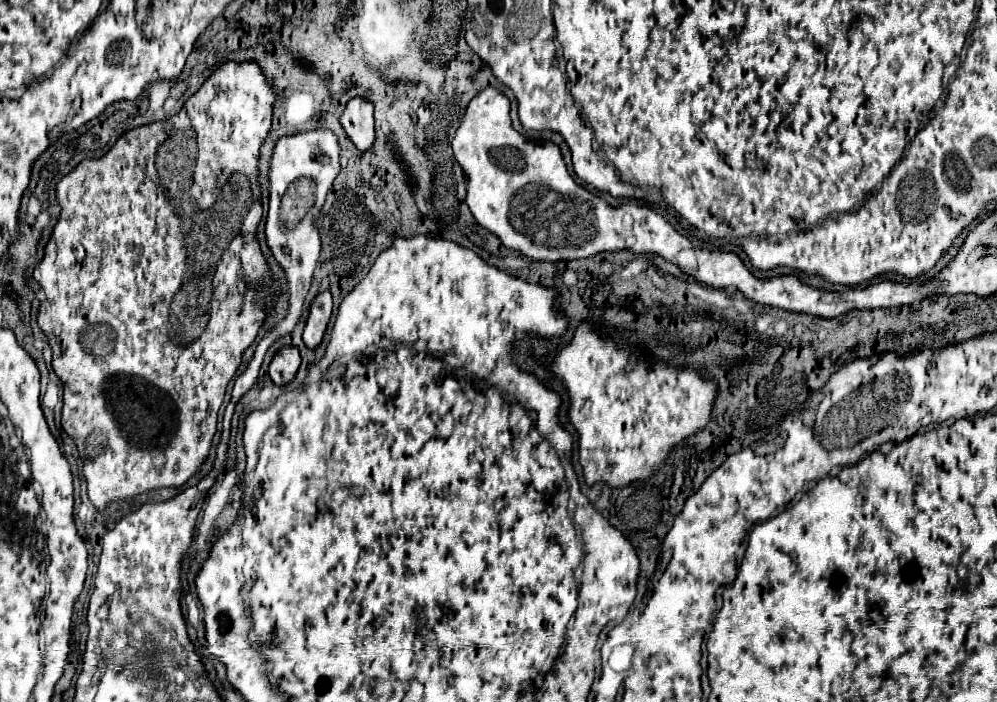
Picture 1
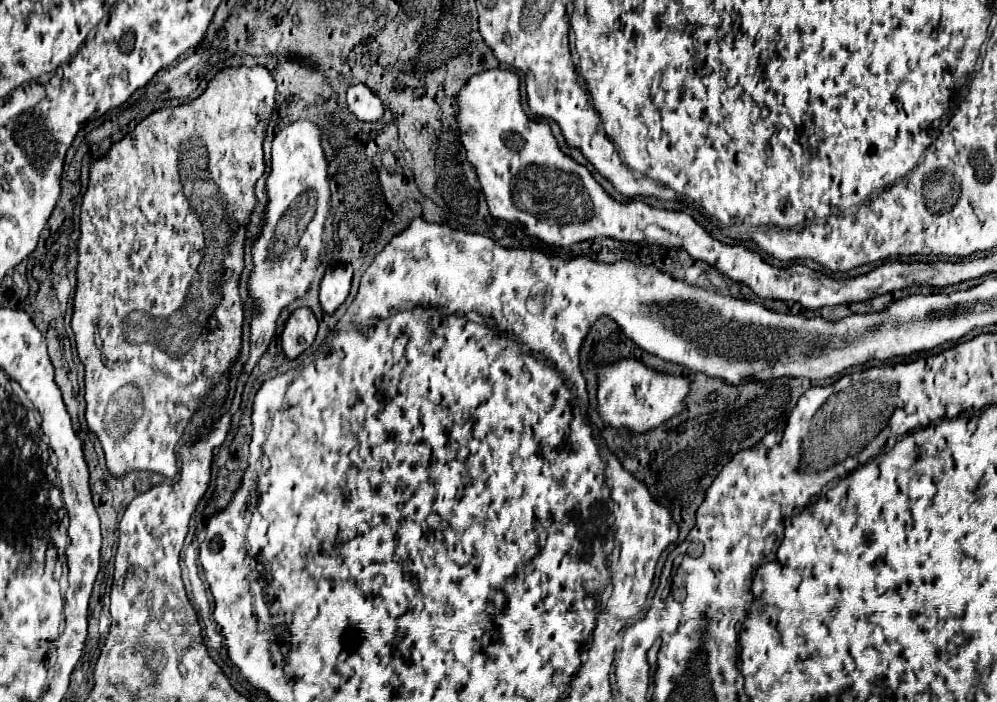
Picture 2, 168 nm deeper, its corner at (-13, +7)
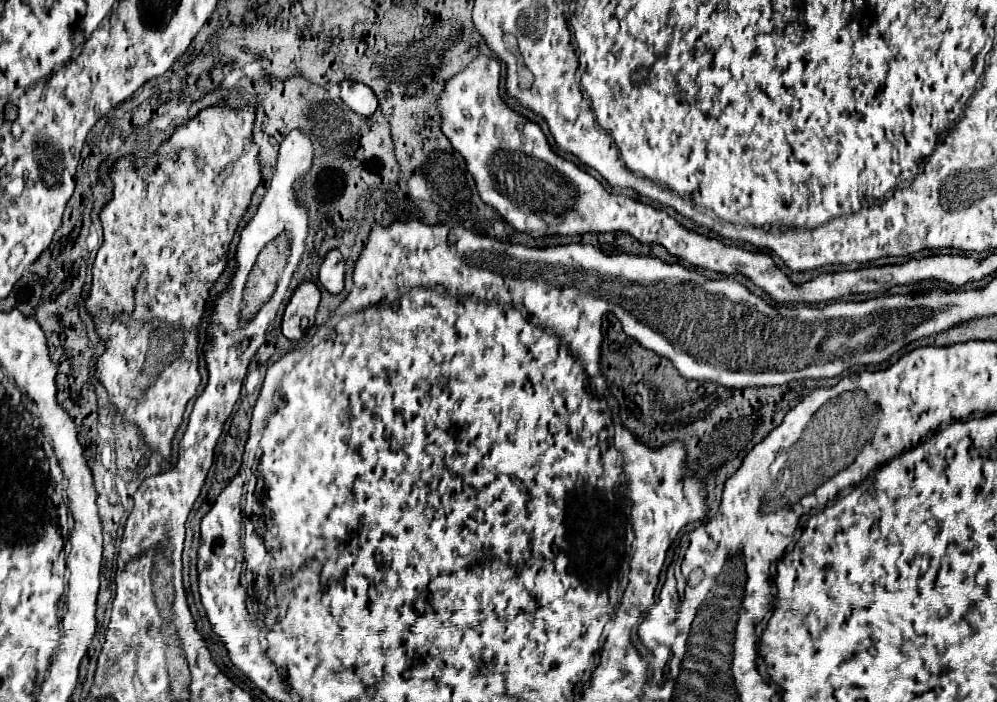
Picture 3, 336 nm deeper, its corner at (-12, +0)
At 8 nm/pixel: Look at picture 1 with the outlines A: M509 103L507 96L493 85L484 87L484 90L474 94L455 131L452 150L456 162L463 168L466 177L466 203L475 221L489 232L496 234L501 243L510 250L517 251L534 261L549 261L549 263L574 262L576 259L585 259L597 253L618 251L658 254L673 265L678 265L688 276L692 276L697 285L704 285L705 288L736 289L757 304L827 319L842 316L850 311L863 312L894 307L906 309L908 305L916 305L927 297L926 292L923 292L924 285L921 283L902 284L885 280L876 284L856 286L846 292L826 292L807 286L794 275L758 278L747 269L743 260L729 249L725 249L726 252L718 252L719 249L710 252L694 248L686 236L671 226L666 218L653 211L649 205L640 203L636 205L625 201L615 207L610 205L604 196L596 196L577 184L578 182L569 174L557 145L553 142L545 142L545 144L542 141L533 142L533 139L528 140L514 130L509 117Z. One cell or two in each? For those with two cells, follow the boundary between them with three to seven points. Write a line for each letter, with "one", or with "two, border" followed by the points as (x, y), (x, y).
A: one

